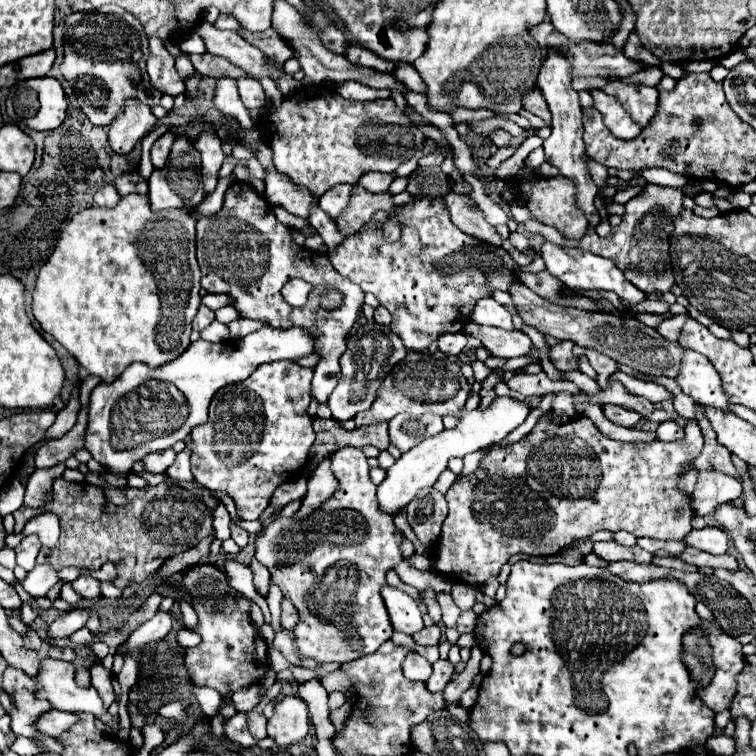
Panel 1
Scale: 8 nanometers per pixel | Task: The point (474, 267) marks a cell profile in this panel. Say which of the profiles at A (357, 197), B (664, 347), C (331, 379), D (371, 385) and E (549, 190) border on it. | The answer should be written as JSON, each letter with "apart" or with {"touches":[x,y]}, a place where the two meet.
{"A":{"touches":[360,230]},"B":{"touches":[511,283]},"C":{"touches":[343,275]},"D":{"touches":[398,337]},"E":"apart"}

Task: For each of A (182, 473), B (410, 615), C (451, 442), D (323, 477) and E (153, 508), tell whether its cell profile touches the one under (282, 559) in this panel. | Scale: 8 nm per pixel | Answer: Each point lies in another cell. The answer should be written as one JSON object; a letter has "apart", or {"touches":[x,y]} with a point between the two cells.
{"A":"apart","B":{"touches":[386,607]},"C":{"touches":[379,503]},"D":{"touches":[325,499]},"E":"apart"}

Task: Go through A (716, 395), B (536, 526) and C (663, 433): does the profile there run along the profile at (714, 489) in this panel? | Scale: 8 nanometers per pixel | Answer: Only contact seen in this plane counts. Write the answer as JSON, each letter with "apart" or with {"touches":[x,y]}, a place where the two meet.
{"A":"apart","B":{"touches":[691,505]},"C":"apart"}

